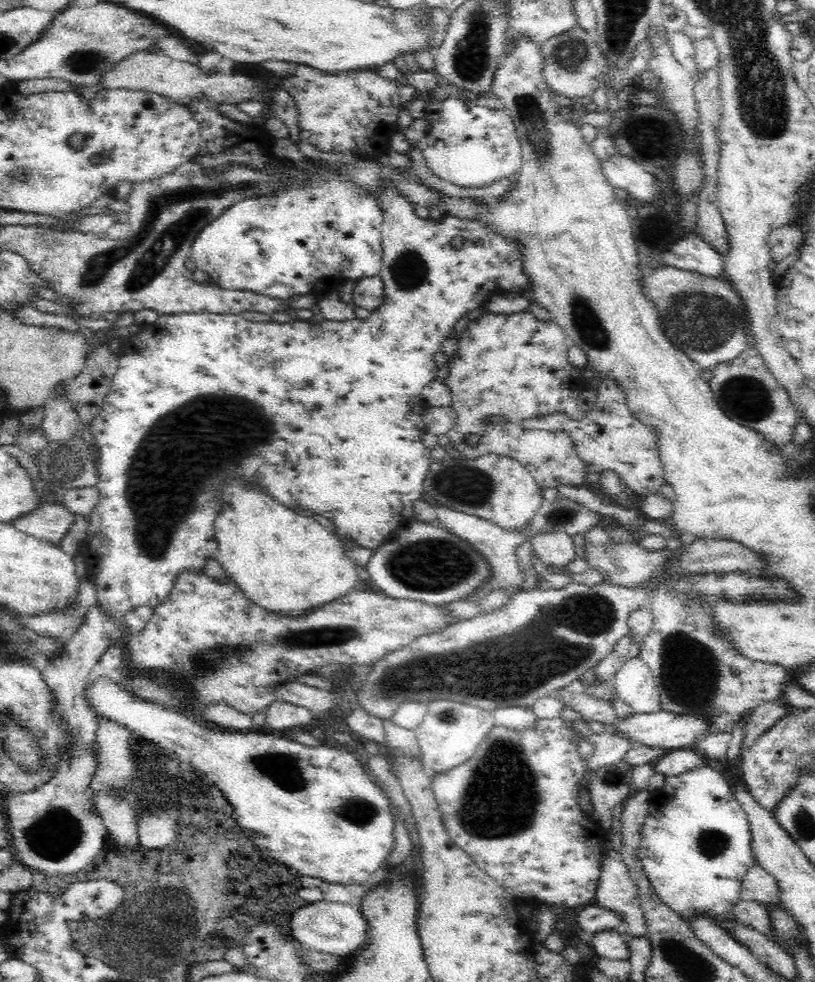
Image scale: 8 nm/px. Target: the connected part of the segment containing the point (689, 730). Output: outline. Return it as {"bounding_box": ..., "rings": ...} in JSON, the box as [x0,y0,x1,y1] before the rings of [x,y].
{"bounding_box":[611,711,710,749],"rings":[[[658,711],[652,714],[632,714],[626,716],[620,725],[611,726],[613,731],[618,735],[624,735],[636,744],[648,745],[653,747],[662,747],[664,749],[691,749],[692,745],[698,738],[708,735],[710,723],[704,717],[696,717],[696,715],[676,714],[668,711]]]}

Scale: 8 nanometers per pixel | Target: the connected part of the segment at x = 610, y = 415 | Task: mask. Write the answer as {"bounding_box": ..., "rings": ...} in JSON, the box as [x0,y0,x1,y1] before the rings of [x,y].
{"bounding_box":[523,378,666,496],"rings":[[[602,378],[596,387],[597,399],[593,409],[579,420],[565,413],[554,413],[524,420],[523,428],[530,431],[566,431],[574,441],[574,451],[589,473],[612,470],[633,492],[644,496],[658,493],[666,480],[654,429],[632,414],[623,388],[613,378]]]}

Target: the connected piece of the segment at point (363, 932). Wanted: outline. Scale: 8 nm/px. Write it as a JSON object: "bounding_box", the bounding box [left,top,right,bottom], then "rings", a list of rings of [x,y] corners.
{"bounding_box":[290,896,369,958],"rings":[[[358,896],[349,904],[314,902],[291,914],[290,933],[304,949],[350,958],[367,941],[369,926],[360,910]]]}

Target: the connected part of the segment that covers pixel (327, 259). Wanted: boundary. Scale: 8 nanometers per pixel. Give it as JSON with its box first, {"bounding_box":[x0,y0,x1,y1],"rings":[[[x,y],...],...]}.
{"bounding_box":[189,172,384,300],"rings":[[[292,172],[284,190],[273,195],[242,200],[232,204],[214,222],[197,234],[189,258],[195,268],[204,271],[214,287],[254,293],[287,300],[308,295],[328,278],[359,279],[380,275],[383,262],[382,227],[384,212],[379,200],[353,184],[347,176],[318,172],[309,180],[303,172]]]}

